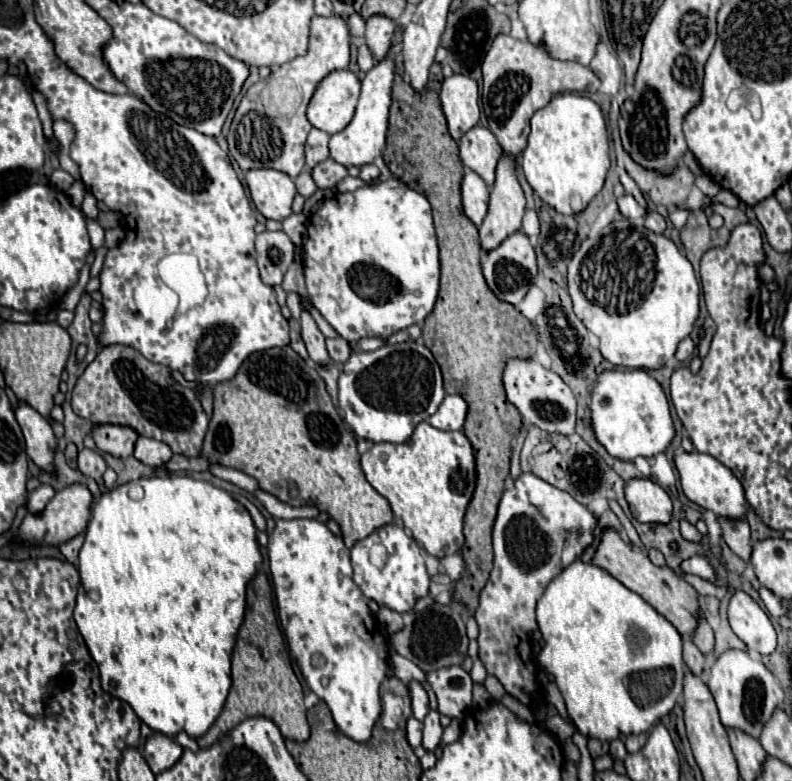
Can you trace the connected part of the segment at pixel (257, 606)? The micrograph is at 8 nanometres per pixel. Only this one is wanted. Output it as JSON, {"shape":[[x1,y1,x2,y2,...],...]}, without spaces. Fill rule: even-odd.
{"shape":[[262,572,248,584,246,618,244,618,244,622,240,626,238,640,236,640,234,654,232,654,232,688,230,688,230,694,226,698,224,710,220,712,216,722,210,726,210,730,204,736,196,738,198,746,200,748,208,748,210,744,214,744,214,740,218,740,222,734,230,732,234,726,238,726,244,718,250,718,250,716,264,716,264,718,272,720,280,728,280,734,284,738,288,738,288,740,304,742,310,736,310,728,308,728,308,722,306,722,306,706,304,706,302,686,300,686,300,682,298,682,298,678,296,678,296,674,292,670,290,656,288,656,288,650,286,650,286,644,284,644,284,636,282,636,282,632,278,628,278,622,276,622,270,582,268,582,268,578]]}

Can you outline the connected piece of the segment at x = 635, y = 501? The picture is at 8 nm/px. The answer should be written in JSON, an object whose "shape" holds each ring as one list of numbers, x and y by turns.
{"shape":[[632,478,624,486,630,512,646,524,666,524,672,516,670,496,650,478]]}

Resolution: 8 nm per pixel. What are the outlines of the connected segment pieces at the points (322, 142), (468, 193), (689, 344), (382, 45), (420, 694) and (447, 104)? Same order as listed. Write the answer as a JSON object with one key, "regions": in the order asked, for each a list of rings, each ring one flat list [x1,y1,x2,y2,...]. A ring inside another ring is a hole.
{"regions":[[[318,128,310,130,308,142,306,142,306,164,308,164,308,168,312,168,314,164,318,164,330,156,328,154,328,140,330,140,330,134,326,134]],[[466,170,462,180,462,204,464,204,466,216,476,226,482,224,488,212,488,196,490,196,490,188,484,184,484,180,476,172]],[[684,338,684,340,678,344,678,350,676,350,674,358,676,358,676,360,680,360,680,362,686,362,694,352,696,352,694,342,692,342,690,338]],[[374,14,366,20,366,42,376,60,382,60,390,50,390,36,396,30,396,22,388,16]],[[408,682,410,684,410,694,412,694,412,712,418,720,424,720,424,716,430,712,428,704,428,694,418,682]],[[452,74,444,78,440,102,448,120,448,130,454,140,460,140,480,120,478,84,470,76]]]}

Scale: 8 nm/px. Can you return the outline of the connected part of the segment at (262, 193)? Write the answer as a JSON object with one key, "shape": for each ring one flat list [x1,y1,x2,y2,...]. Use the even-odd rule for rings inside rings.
{"shape":[[272,168,248,170,246,184,250,188,252,202,258,212,272,220,284,220,292,214,292,200,296,196,296,186,290,176]]}

